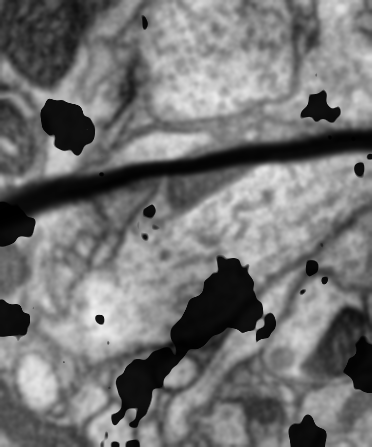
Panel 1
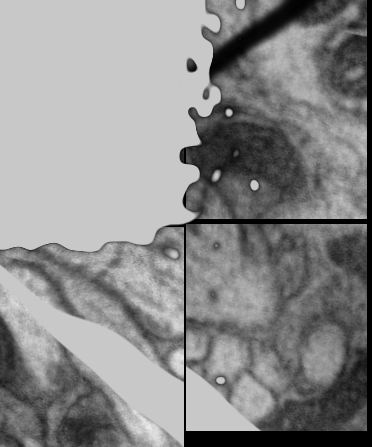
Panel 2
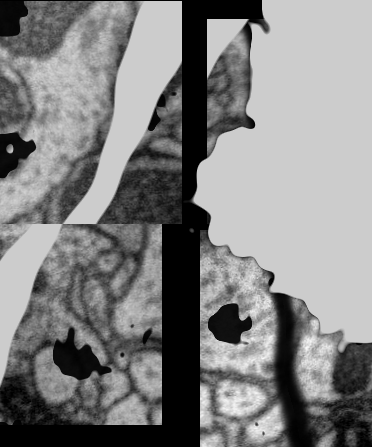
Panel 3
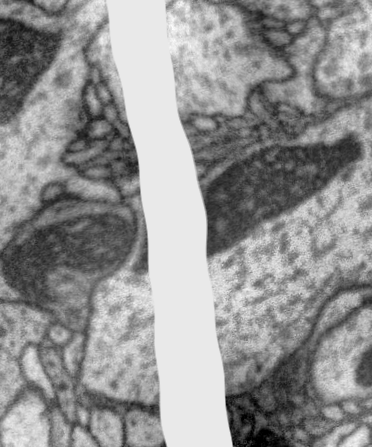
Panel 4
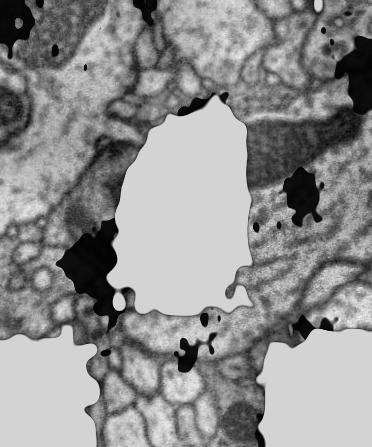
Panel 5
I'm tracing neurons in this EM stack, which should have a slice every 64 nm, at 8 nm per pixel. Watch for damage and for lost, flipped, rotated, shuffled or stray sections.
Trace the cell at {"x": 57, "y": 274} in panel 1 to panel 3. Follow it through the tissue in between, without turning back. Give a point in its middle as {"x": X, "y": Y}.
{"x": 97, "y": 299}

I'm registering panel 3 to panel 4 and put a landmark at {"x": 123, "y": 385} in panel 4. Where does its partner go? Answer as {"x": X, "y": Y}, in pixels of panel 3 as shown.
{"x": 217, "y": 351}

